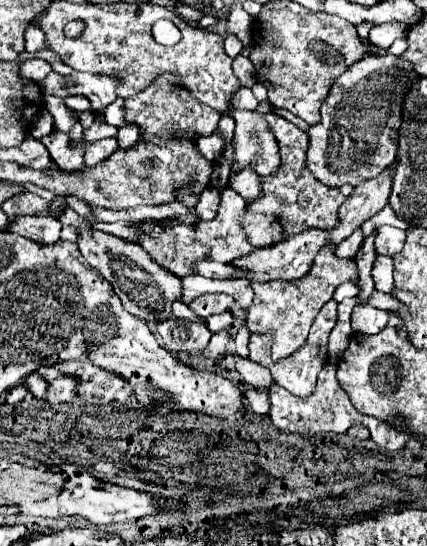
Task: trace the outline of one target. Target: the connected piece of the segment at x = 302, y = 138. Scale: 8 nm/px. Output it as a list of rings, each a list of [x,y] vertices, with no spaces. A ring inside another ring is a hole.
[[[275,113],[267,115],[267,121],[279,143],[281,167],[275,175],[261,177],[263,179],[263,199],[259,199],[259,203],[249,205],[251,219],[247,219],[247,233],[251,235],[251,243],[259,243],[259,247],[283,241],[311,227],[331,229],[337,221],[337,209],[353,193],[351,185],[327,187],[319,179],[313,177],[313,173],[307,167],[309,137],[305,131],[301,131],[299,127],[295,127],[293,123],[285,121],[283,117]],[[275,219],[281,219],[281,221],[275,223]]]

